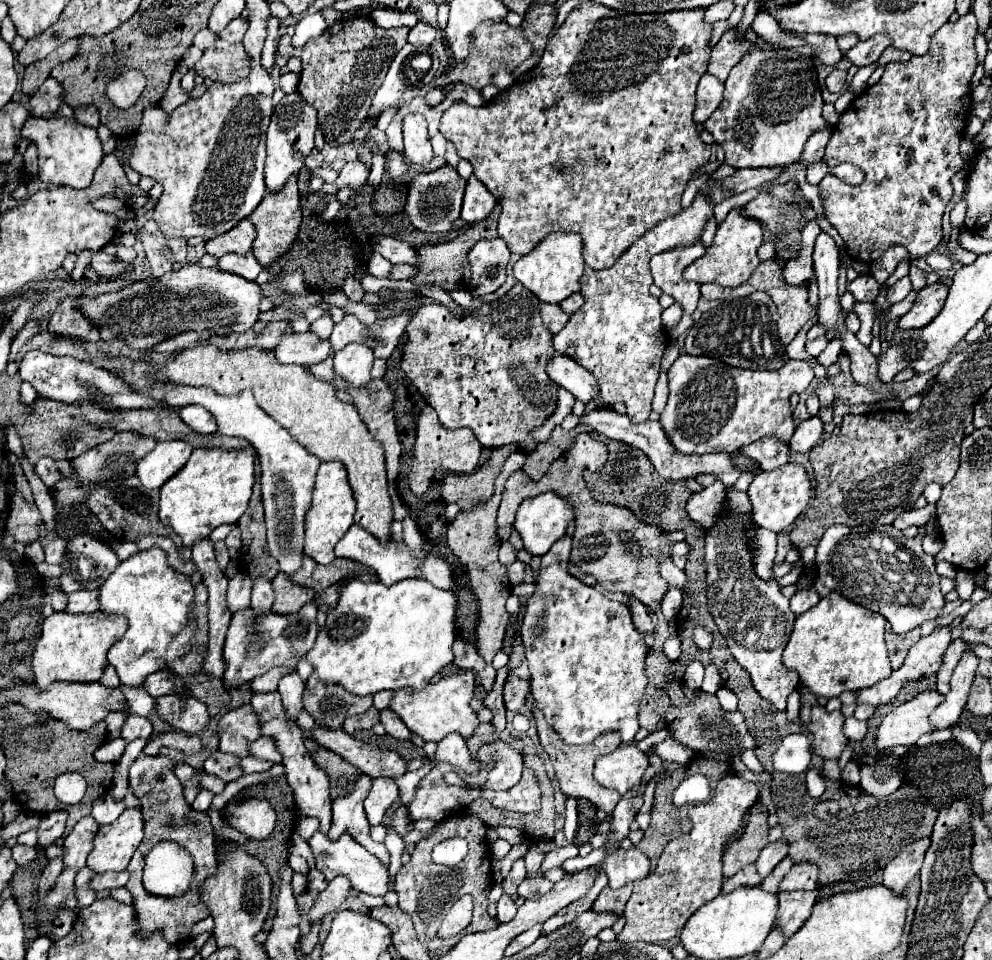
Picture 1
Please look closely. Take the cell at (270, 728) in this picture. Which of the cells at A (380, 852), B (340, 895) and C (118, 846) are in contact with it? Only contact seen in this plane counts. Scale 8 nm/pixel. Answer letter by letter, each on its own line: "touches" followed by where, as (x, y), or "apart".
A: touches (331, 818)
B: apart
C: apart

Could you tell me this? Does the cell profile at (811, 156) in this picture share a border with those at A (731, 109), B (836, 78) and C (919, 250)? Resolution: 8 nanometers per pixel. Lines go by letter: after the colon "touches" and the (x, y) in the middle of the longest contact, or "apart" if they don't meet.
A: touches (810, 137)
B: apart
C: touches (827, 142)

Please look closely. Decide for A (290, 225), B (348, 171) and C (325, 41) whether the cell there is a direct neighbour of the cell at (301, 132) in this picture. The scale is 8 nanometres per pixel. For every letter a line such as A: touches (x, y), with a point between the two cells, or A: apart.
A: touches (283, 184)
B: apart
C: touches (312, 106)

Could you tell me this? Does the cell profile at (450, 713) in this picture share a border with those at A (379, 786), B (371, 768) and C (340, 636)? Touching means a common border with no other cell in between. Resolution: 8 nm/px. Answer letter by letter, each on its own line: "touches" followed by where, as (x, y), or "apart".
A: apart
B: apart
C: touches (411, 687)

